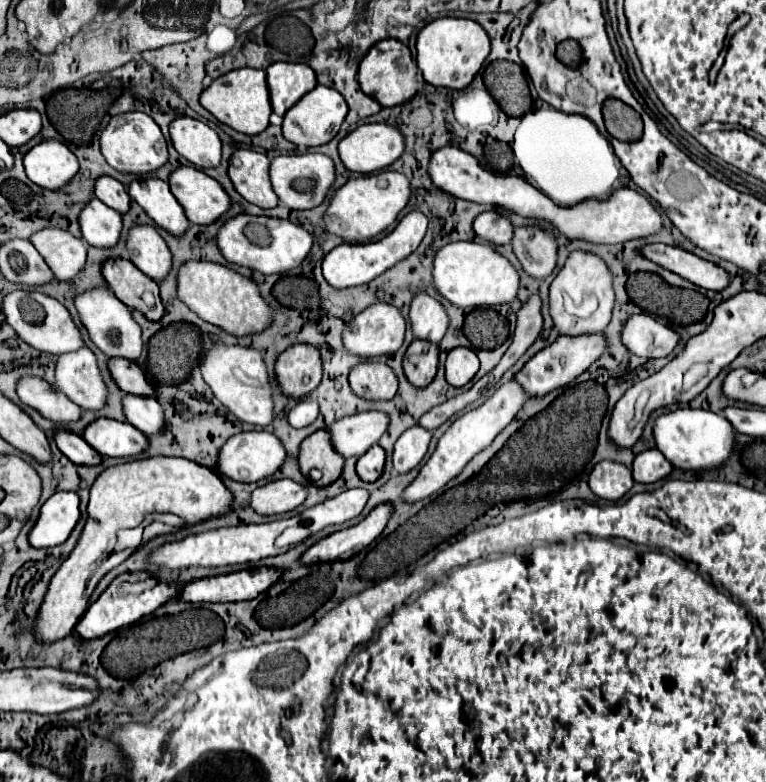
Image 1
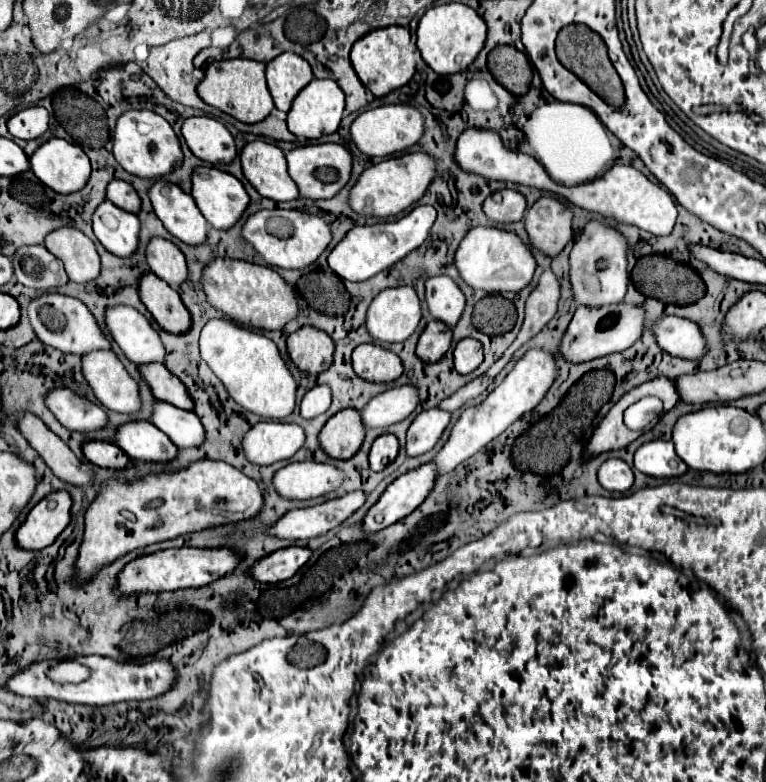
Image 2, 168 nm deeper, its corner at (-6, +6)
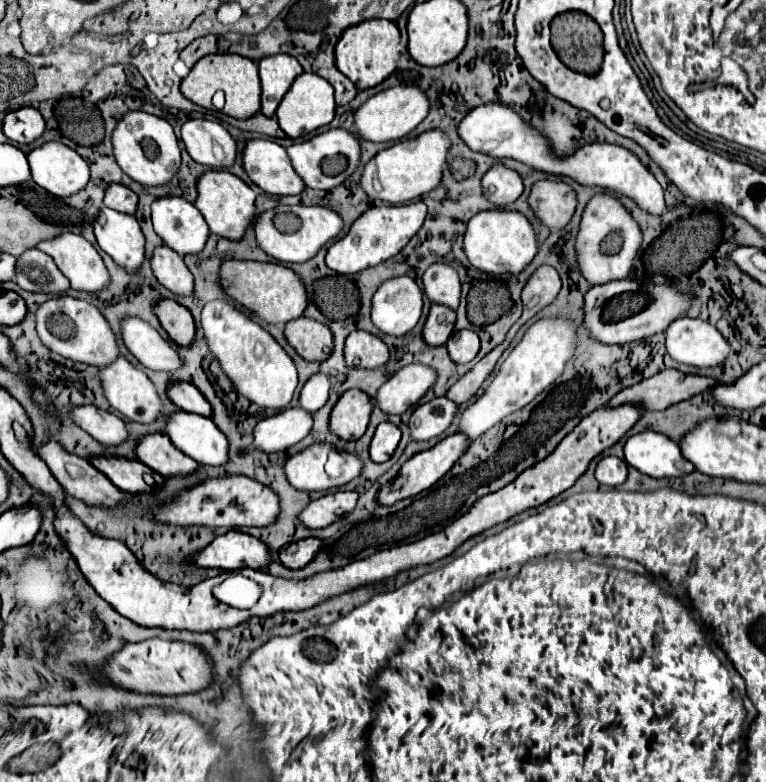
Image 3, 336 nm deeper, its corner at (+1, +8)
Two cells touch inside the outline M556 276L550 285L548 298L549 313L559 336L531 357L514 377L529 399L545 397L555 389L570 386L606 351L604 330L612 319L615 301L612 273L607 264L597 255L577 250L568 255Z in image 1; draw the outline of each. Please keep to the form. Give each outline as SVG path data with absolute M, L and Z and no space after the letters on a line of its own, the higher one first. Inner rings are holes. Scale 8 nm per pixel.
M581 250L568 255L565 265L549 289L549 313L559 336L577 337L604 334L612 319L615 295L612 273L597 255Z
M604 334L592 336L558 336L555 342L542 348L534 357L531 357L521 371L514 377L514 381L523 389L529 399L545 397L555 389L566 388L571 382L587 371L596 359L602 357L606 351L606 338Z

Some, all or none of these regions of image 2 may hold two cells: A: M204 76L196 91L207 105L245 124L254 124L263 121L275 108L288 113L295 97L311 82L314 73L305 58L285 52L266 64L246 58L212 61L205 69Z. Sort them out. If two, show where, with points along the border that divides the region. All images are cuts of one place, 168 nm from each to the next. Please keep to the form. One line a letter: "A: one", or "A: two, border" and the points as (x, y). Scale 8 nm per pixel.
A: two, border (266, 64), (264, 69), (265, 82), (275, 107)

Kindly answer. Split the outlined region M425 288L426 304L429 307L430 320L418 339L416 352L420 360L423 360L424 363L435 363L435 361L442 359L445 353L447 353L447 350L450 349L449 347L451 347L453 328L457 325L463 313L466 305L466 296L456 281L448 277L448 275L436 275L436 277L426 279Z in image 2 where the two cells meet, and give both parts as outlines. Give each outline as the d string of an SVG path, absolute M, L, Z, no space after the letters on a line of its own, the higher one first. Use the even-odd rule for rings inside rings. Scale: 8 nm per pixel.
M448 275L426 279L425 288L430 319L443 320L448 327L454 328L466 305L463 290Z
M430 319L418 339L416 352L424 363L435 363L449 350L453 339L453 328L443 320Z

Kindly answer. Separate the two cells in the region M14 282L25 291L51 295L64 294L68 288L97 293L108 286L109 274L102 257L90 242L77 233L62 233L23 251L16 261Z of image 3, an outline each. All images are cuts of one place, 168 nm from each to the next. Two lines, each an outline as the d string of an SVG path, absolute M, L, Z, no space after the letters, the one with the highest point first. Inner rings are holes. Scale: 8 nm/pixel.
M71 232L62 233L52 239L41 241L41 243L38 243L37 249L52 257L61 273L70 280L72 289L93 294L104 290L108 286L109 274L102 257L82 235Z
M37 248L18 256L13 281L25 291L34 293L59 295L71 288L70 280L61 273L52 257Z

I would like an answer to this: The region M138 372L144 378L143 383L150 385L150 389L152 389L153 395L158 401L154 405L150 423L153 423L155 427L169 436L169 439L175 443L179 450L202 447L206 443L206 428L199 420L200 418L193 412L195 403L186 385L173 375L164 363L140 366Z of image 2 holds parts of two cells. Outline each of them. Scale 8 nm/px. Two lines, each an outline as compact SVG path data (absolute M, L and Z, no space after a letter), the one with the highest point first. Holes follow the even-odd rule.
M151 363L138 367L138 372L144 378L144 382L150 385L157 401L163 401L179 407L179 409L193 411L195 403L190 391L180 379L178 379L164 363Z
M158 401L150 423L163 431L175 443L179 450L199 448L206 443L206 428L193 411L187 411L171 405L171 403Z

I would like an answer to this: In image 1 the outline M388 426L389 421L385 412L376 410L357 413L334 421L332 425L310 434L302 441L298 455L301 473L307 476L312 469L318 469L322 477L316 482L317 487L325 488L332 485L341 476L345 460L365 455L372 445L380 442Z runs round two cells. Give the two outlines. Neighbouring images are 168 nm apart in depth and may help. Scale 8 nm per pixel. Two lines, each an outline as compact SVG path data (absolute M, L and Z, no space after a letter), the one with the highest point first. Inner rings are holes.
M372 410L342 417L324 430L334 452L346 460L365 455L372 445L380 442L388 426L385 412Z
M325 430L310 434L299 448L299 469L305 476L312 469L318 469L322 473L321 479L316 482L319 488L332 485L341 476L344 463L343 457L338 456L330 446L330 438Z

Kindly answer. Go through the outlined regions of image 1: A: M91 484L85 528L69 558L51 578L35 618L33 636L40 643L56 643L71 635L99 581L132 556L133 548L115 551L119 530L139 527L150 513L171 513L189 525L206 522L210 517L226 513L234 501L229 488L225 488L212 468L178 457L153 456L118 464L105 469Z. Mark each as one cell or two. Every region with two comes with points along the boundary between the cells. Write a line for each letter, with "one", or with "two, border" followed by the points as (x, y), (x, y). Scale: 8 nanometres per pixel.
A: one

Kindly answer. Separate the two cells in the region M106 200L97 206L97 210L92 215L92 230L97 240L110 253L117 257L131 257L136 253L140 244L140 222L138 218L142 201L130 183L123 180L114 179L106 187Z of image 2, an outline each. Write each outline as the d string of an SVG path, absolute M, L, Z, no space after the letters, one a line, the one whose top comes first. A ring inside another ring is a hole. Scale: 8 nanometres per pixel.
M116 178L111 180L106 188L106 200L111 201L111 203L114 203L119 209L123 209L123 211L139 214L142 201L130 183Z
M105 200L97 206L92 216L92 230L107 251L122 258L136 253L140 244L138 214L123 211Z

